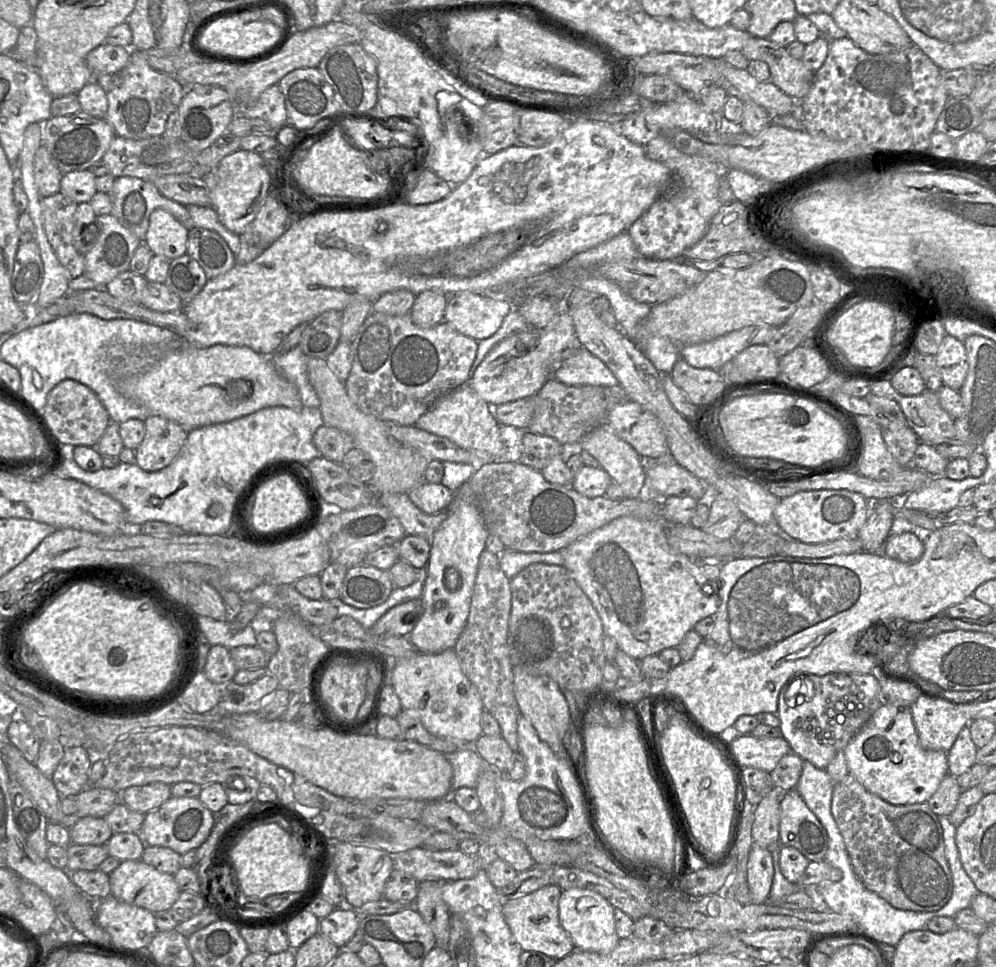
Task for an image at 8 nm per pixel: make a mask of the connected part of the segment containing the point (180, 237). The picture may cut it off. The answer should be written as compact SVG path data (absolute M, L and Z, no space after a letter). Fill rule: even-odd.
M155 209L149 217L149 226L143 243L147 245L153 255L162 255L169 260L180 257L187 252L188 230L169 212Z

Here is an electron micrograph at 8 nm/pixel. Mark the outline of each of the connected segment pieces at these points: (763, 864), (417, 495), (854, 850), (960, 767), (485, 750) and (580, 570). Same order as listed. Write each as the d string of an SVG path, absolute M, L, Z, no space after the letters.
M753 844L747 862L747 884L753 904L762 904L768 900L773 876L771 852L767 848Z
M423 482L407 494L410 500L427 514L445 511L454 499L454 493L441 483Z
M852 774L835 784L831 812L843 837L852 869L869 890L900 910L937 911L950 900L953 880L938 816L927 803L893 805L870 793Z
M968 726L962 728L947 754L948 774L958 778L975 764L977 747Z
M482 734L474 743L473 748L480 757L499 772L506 772L512 767L513 751L505 739L500 736Z
M621 516L559 551L564 558L564 567L597 611L604 634L612 637L618 648L635 660L677 647L697 622L714 616L719 608L719 583L704 576L698 560L670 548L667 528L662 523Z

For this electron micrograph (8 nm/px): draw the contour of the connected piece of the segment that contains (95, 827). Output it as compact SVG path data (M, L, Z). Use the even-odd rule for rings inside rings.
M93 816L81 817L69 831L71 843L80 845L103 845L113 835L103 818Z

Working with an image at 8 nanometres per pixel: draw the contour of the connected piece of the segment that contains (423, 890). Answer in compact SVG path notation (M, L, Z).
M446 881L419 882L417 897L413 906L432 930L436 939L436 946L447 949L450 912L442 898L442 882Z

